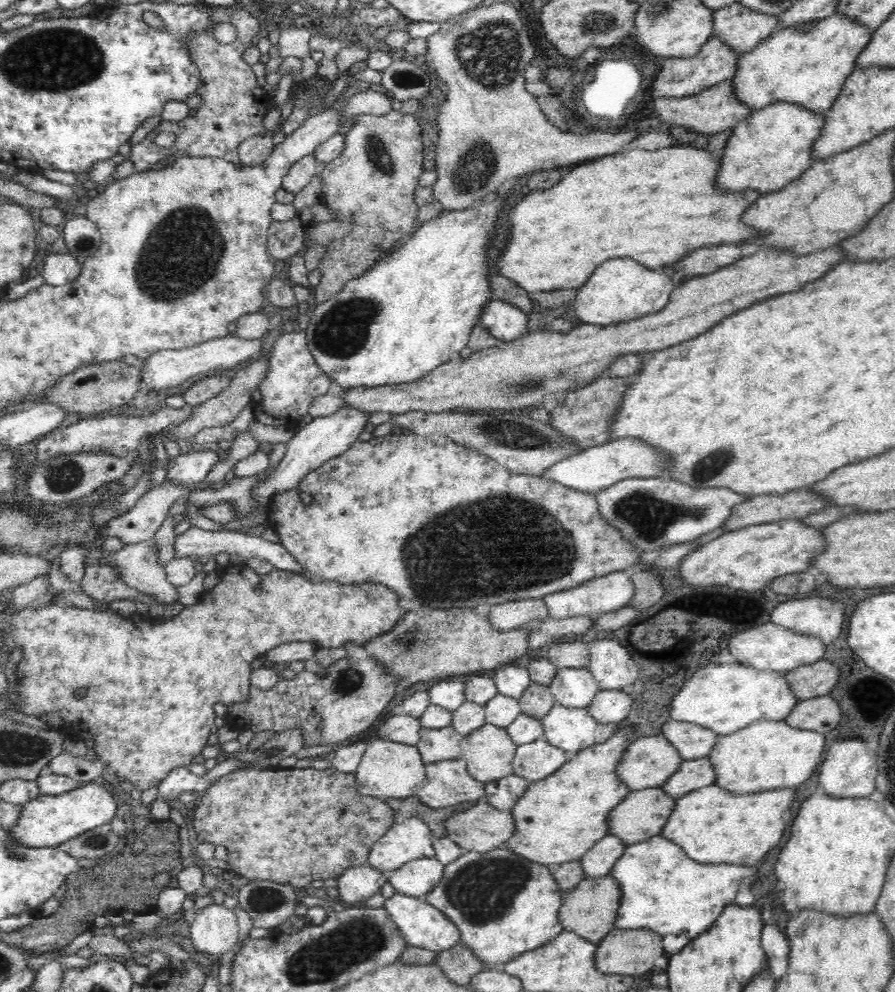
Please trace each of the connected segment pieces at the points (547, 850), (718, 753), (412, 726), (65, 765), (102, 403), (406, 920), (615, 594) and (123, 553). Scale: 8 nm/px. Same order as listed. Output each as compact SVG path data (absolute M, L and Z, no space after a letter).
M620 728L620 732L604 744L584 748L576 758L570 756L554 774L532 781L510 809L516 829L503 846L546 867L555 867L584 856L594 843L609 834L610 812L631 791L616 773L617 764L632 744L630 736L630 728Z
M764 720L757 721L744 729L737 730L729 735L720 735L707 756L712 762L716 774L715 784L732 794L752 794L760 790L774 790L774 788L790 788L798 786L810 778L818 762L823 760L824 734L812 730L792 728L785 721Z
M400 712L390 716L390 718L374 732L376 732L380 738L414 746L419 741L422 728L417 718Z
M62 752L49 762L47 771L69 776L77 783L88 783L99 780L104 774L101 761L87 760L85 757L76 757L69 752Z
M102 361L102 366L84 366L82 370L78 370L78 374L68 374L66 378L62 378L62 382L54 386L54 390L45 390L46 398L42 398L42 402L59 406L67 410L70 416L95 415L132 400L142 386L141 380L142 372L138 363L128 365L124 361Z
M394 893L385 900L383 907L396 923L408 945L422 947L436 953L452 948L461 940L459 928L443 912L434 908L424 898Z
M614 571L614 573L597 577L589 582L578 585L569 590L562 590L556 594L550 594L542 598L544 605L548 607L548 617L552 619L564 619L577 615L588 616L592 619L599 615L616 611L626 607L634 596L634 584L630 582L627 571Z
M151 539L124 545L117 552L106 550L105 559L128 587L155 597L156 604L180 603L177 587L167 579L165 568L157 561L157 554L156 544Z

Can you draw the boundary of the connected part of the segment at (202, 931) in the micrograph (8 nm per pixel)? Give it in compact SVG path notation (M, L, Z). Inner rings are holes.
M212 903L196 912L187 934L196 951L224 954L240 944L240 927L234 909Z

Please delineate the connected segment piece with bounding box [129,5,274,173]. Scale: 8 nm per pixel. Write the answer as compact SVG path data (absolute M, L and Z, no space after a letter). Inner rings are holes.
M213 5L210 7L210 26L207 30L194 30L186 34L186 40L182 41L186 41L186 47L190 49L190 60L194 61L194 65L198 65L198 96L202 96L202 106L194 112L194 116L183 118L182 121L162 121L140 144L132 146L129 159L134 163L134 173L151 171L154 164L160 162L160 158L168 156L216 157L236 167L242 166L238 147L246 139L267 132L263 122L272 110L271 104L274 100L258 85L253 66L242 59L244 50L251 46L252 38L260 30L260 23L248 11L235 10L233 6ZM219 22L236 26L238 38L232 44L220 44L214 38L211 30ZM162 132L176 135L176 141L169 148L158 146L155 142Z

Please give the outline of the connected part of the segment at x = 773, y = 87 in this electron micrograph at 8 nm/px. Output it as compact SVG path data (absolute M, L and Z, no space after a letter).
M832 14L814 22L800 22L796 26L774 30L758 46L738 57L736 70L731 78L737 98L754 110L776 102L788 102L806 110L827 112L840 96L846 77L852 74L857 58L871 41L873 32L865 23L857 22L857 19L849 18L846 14Z

